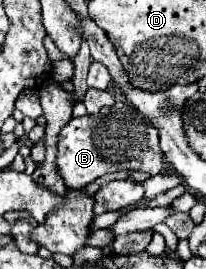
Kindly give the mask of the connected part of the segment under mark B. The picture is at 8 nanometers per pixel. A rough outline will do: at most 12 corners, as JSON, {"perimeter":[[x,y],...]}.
{"perimeter":[[125,100],[71,118],[57,170],[71,190],[163,170],[157,130]]}

